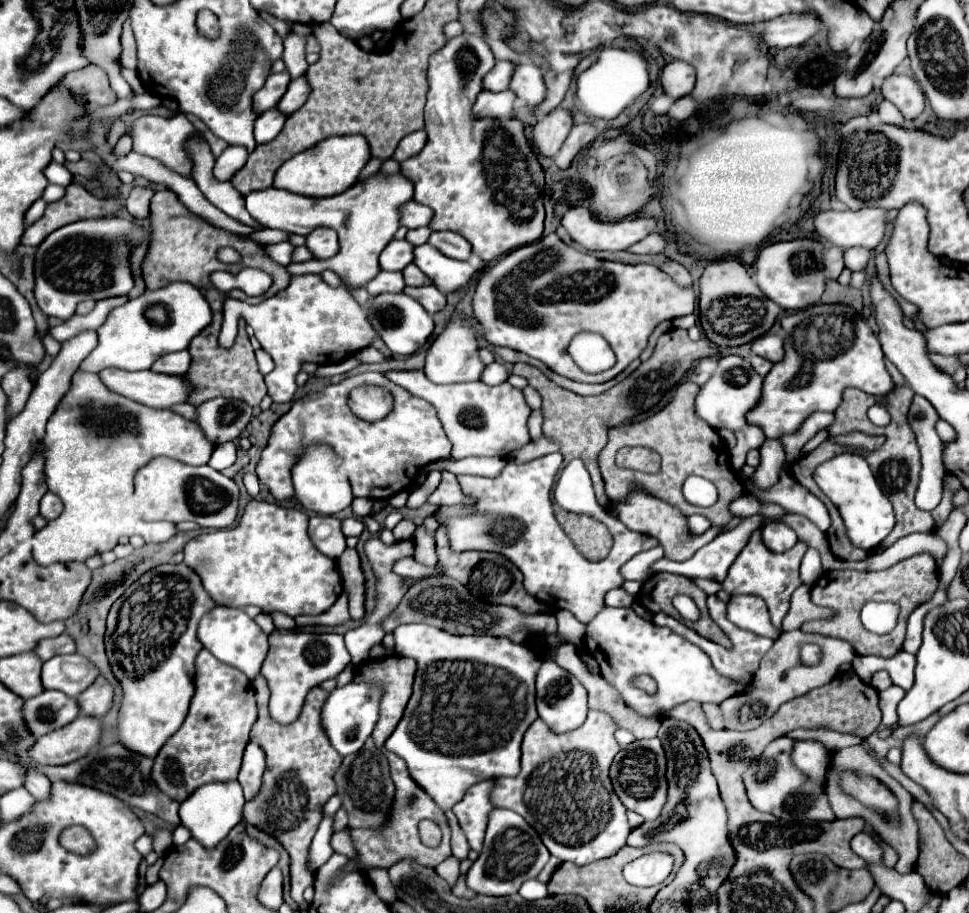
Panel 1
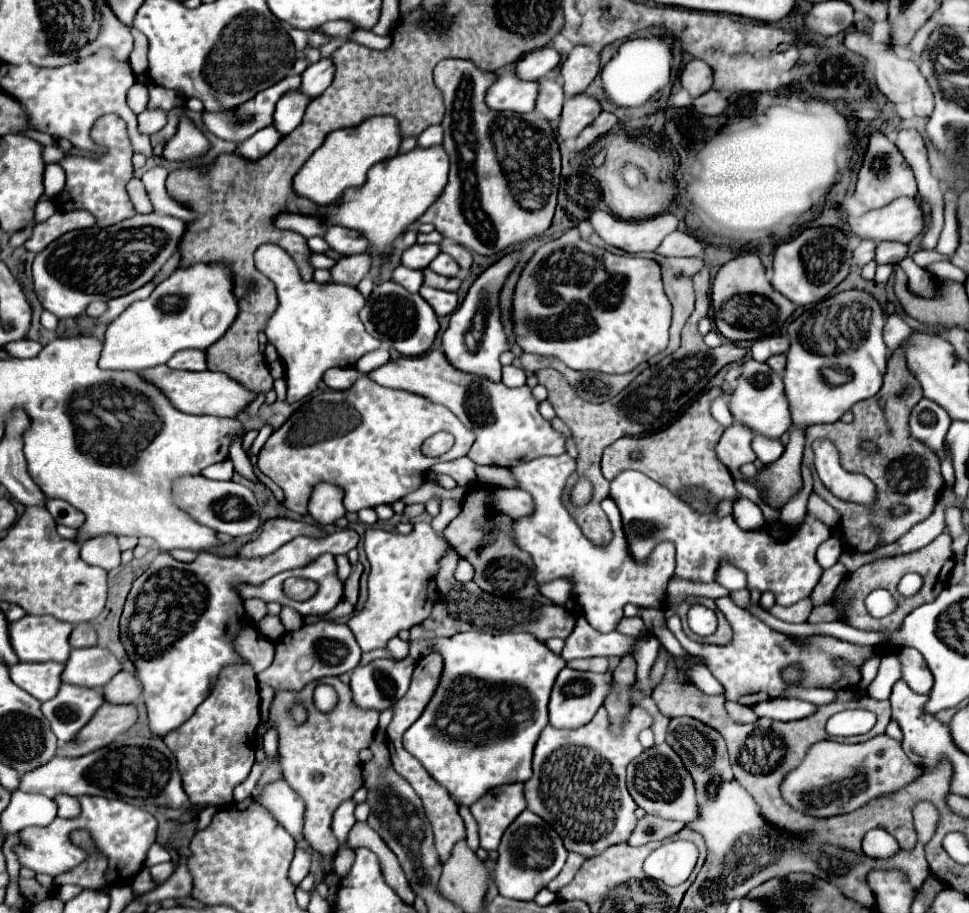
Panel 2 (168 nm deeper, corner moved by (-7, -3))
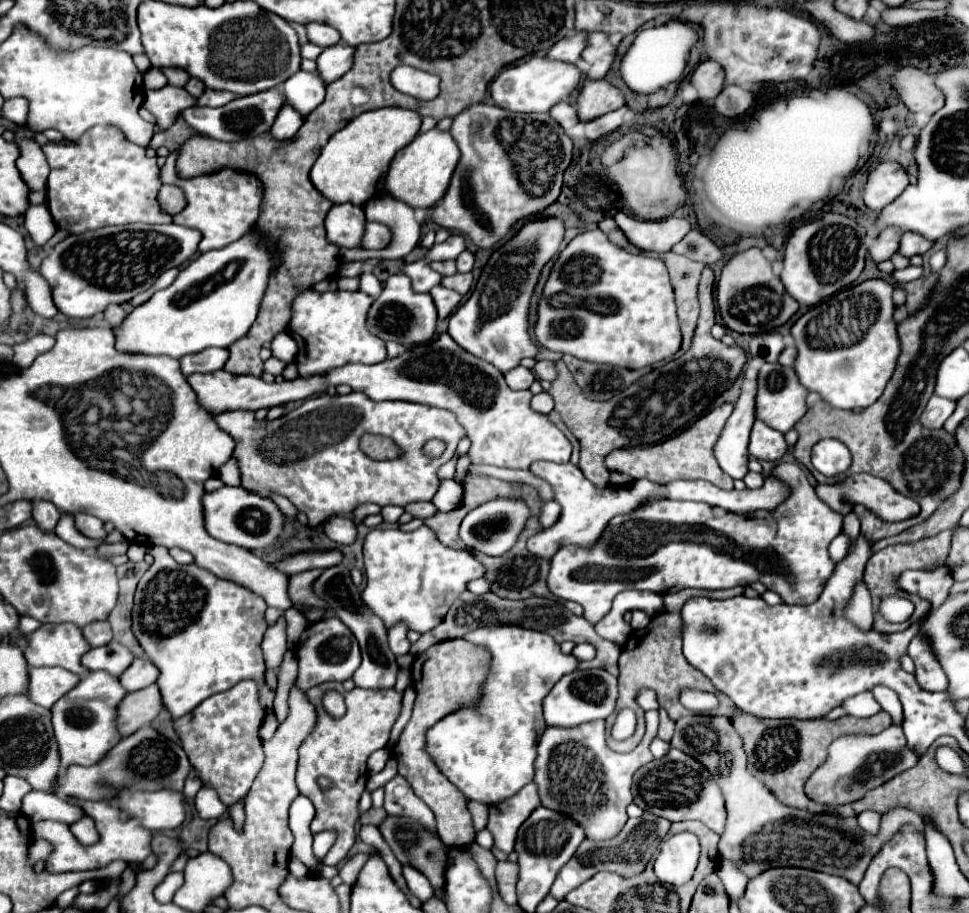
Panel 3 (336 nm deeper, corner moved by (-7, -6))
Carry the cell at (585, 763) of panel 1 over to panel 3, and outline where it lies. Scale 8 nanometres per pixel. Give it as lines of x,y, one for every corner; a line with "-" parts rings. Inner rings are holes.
646,712
646,734
632,752
616,754
606,748
604,720
586,722
574,728
546,728
538,742
534,782
544,808
564,814
584,828
588,840
610,840
626,824
626,806
632,804
632,774
652,760
648,744
658,730
658,712

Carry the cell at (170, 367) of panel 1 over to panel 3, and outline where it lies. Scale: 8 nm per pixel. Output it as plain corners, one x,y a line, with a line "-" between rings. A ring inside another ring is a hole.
202,350
200,354
188,354
180,358
180,370
184,376
190,376
194,372
214,372
224,366
228,360
228,350

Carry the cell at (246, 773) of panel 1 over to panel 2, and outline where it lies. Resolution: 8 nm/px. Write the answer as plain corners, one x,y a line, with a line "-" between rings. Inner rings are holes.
270,783
264,787
262,805
276,817
280,825
286,827
286,831
296,839
302,841
302,825
304,825
304,799
286,783

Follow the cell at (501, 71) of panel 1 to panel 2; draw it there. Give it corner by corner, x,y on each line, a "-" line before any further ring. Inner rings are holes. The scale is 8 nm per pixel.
554,47
536,49
536,51
528,53
522,61
516,63
516,75
520,79
528,79
528,81
540,79
540,77
548,75
552,69
556,69
560,59
562,57

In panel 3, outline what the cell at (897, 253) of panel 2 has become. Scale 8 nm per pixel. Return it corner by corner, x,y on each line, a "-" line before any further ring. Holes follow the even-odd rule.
904,232
900,246
898,246
898,254
912,258
914,254
924,254
930,246
932,246
932,242
928,242
926,238
920,238
918,234
912,234
912,232

